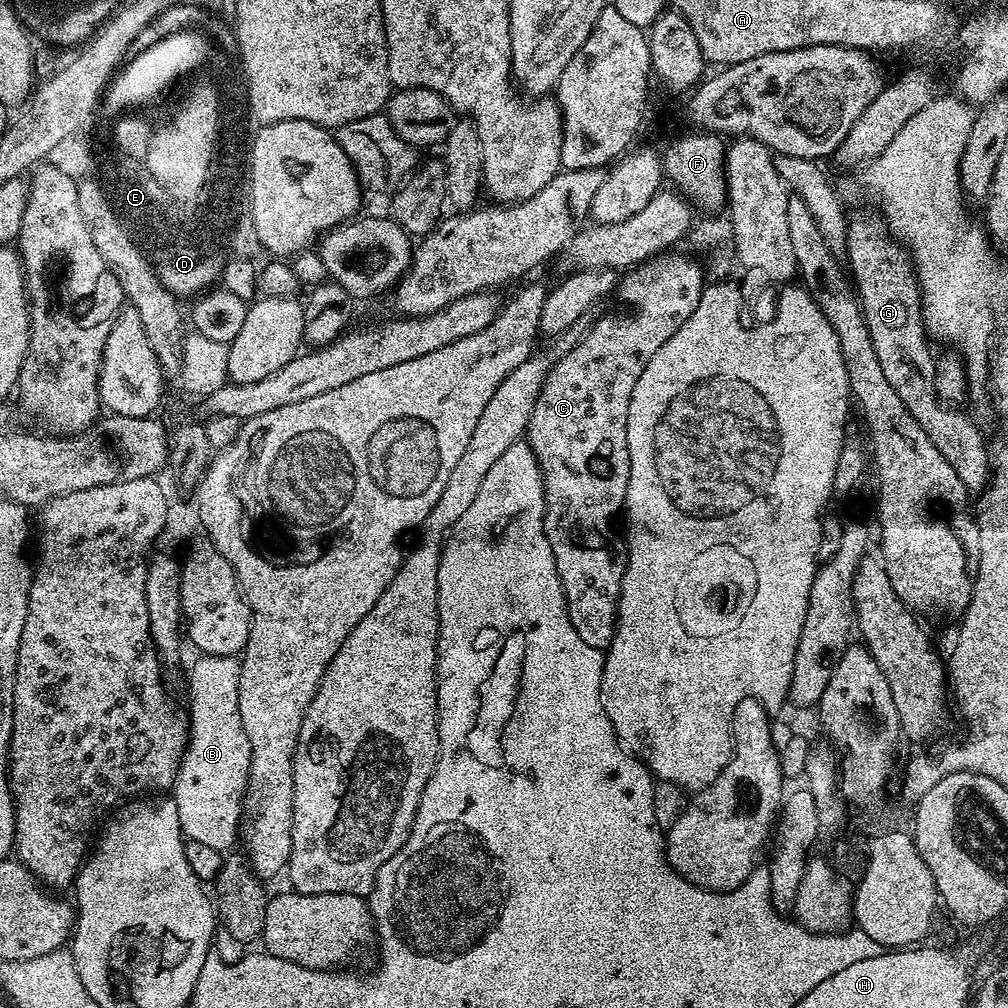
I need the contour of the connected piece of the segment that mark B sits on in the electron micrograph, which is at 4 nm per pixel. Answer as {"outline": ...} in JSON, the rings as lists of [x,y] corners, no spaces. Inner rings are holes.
{"outline":[[[204,653],[194,658],[188,668],[188,747],[180,759],[174,799],[185,837],[201,849],[224,854],[238,840],[252,757],[238,712],[240,662],[237,657]]]}

